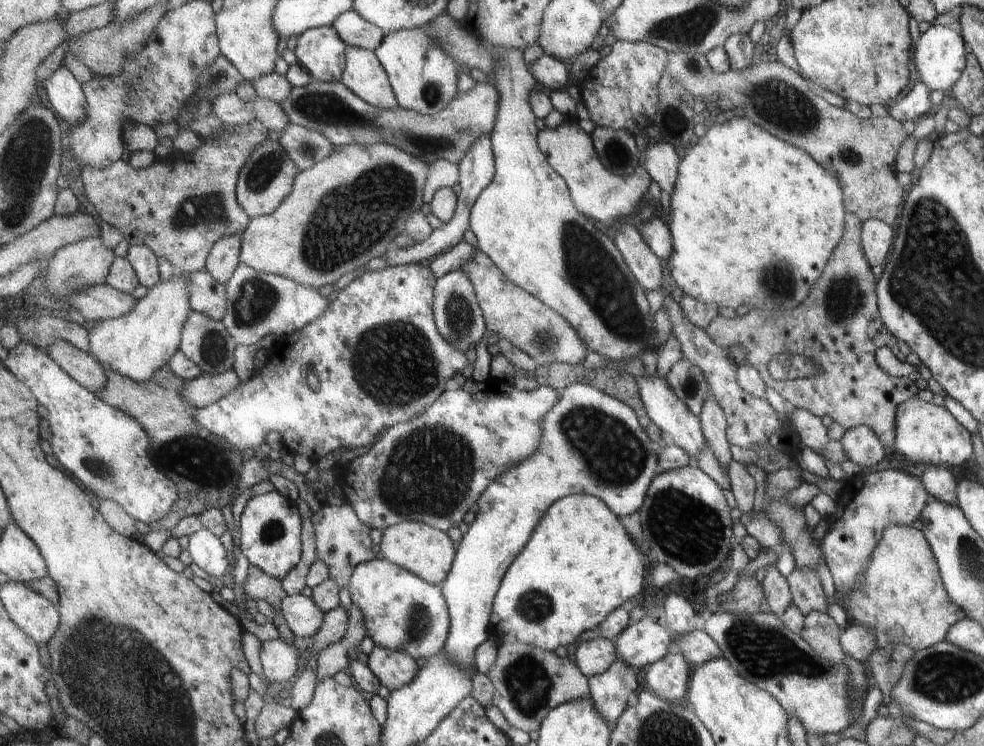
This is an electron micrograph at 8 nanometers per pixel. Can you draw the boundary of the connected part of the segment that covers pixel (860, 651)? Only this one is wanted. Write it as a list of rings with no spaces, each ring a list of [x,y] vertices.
[[[851,624],[841,631],[839,643],[846,655],[860,662],[869,660],[873,650],[877,647],[875,632],[870,627],[856,624]]]

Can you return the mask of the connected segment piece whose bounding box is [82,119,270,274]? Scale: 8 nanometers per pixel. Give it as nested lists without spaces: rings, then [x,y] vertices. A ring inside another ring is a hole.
[[[256,119],[243,125],[227,124],[221,134],[213,140],[203,141],[202,146],[191,153],[176,151],[169,158],[159,159],[145,169],[134,168],[126,160],[120,160],[106,169],[83,168],[86,195],[101,218],[120,228],[132,245],[148,245],[159,258],[167,258],[182,273],[206,271],[214,246],[226,237],[242,237],[252,222],[239,201],[239,180],[255,150],[270,139],[270,128],[262,120]],[[220,138],[226,141],[219,143],[217,139]]]

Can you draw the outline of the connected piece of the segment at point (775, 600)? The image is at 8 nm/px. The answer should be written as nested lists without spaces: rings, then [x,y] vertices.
[[[768,567],[761,587],[769,609],[780,618],[786,612],[786,609],[793,604],[786,575],[776,567]]]

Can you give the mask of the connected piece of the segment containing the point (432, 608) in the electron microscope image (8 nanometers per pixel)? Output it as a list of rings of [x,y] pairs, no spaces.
[[[376,558],[356,567],[350,593],[353,602],[361,609],[365,617],[366,636],[373,638],[377,646],[395,651],[404,650],[416,658],[432,658],[444,652],[453,628],[449,600],[441,585],[432,584],[410,569],[393,563],[386,558]]]

